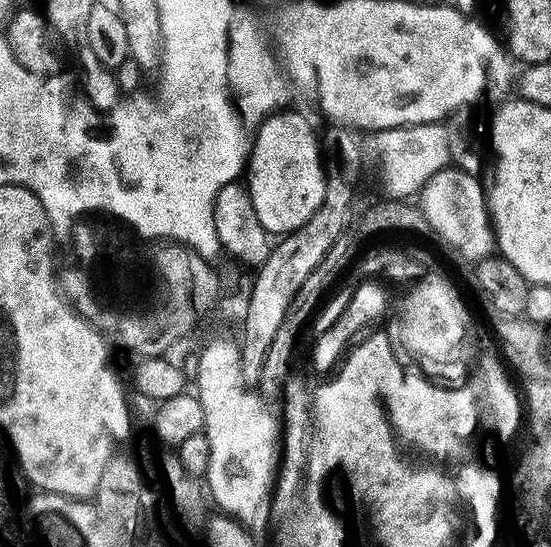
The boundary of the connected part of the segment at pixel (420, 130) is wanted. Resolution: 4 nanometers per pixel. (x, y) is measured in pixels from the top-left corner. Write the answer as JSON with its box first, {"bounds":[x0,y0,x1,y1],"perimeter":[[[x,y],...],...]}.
{"bounds":[365,122,453,199],"perimeter":[[[425,122],[423,125],[402,126],[395,129],[376,130],[368,135],[365,142],[366,155],[377,162],[381,176],[382,192],[388,199],[410,199],[418,195],[422,186],[429,182],[431,176],[446,169],[453,158],[451,134],[444,123]]]}

